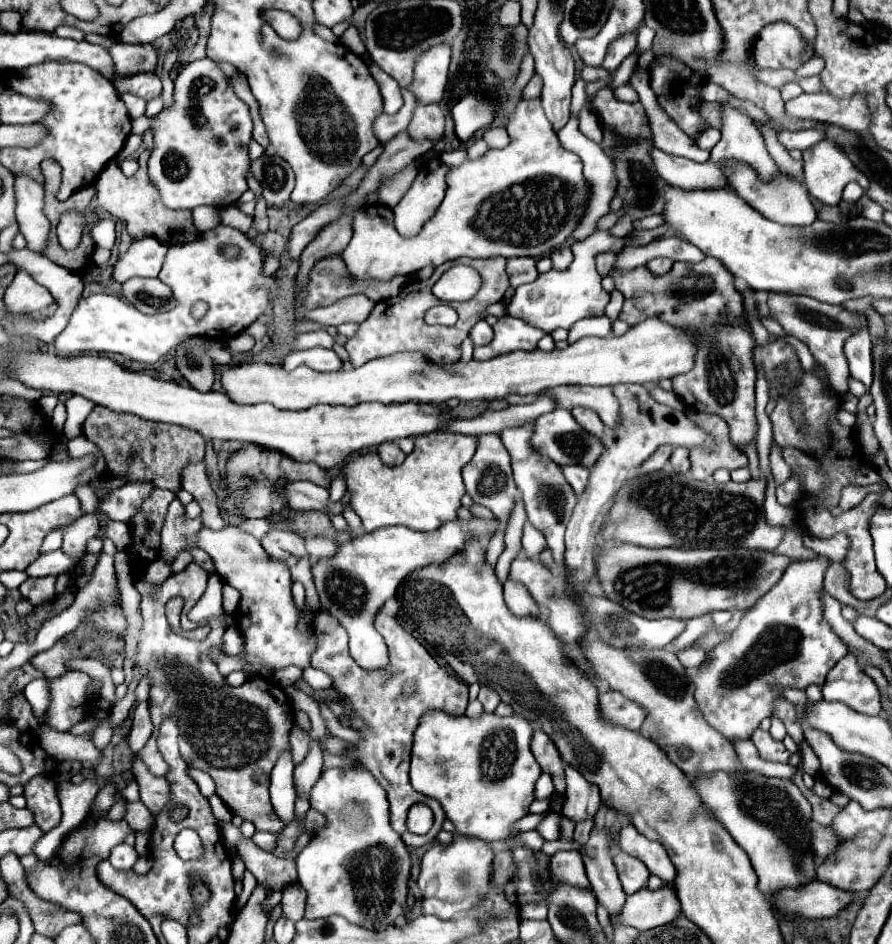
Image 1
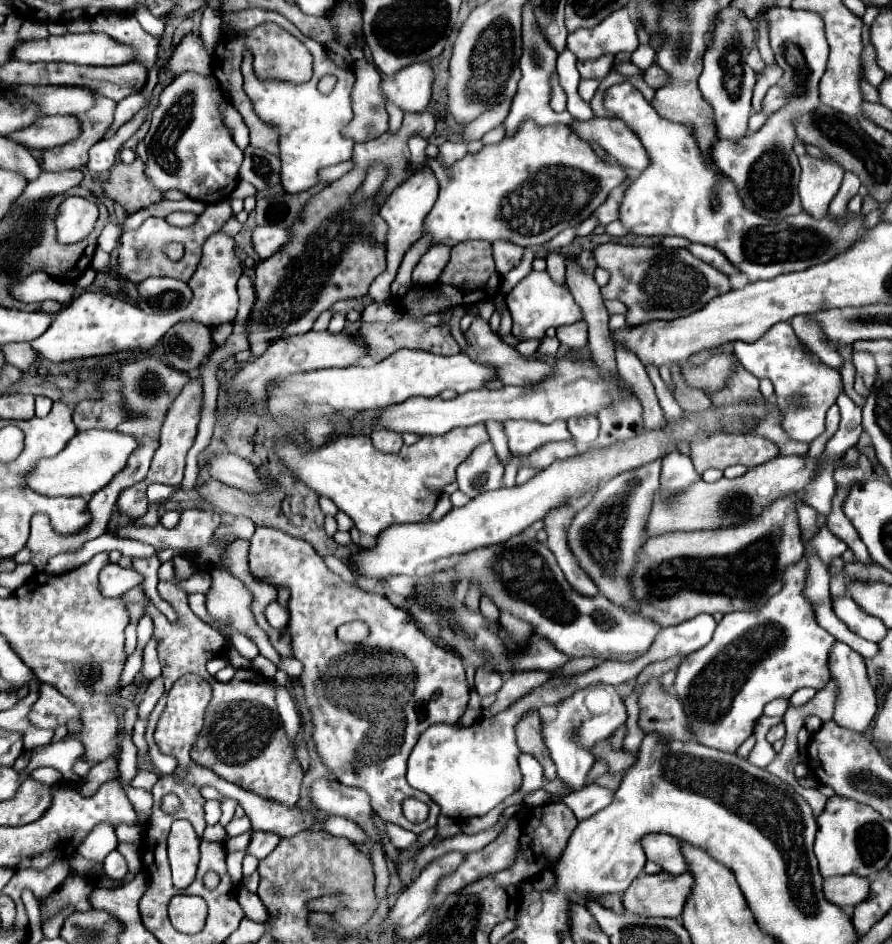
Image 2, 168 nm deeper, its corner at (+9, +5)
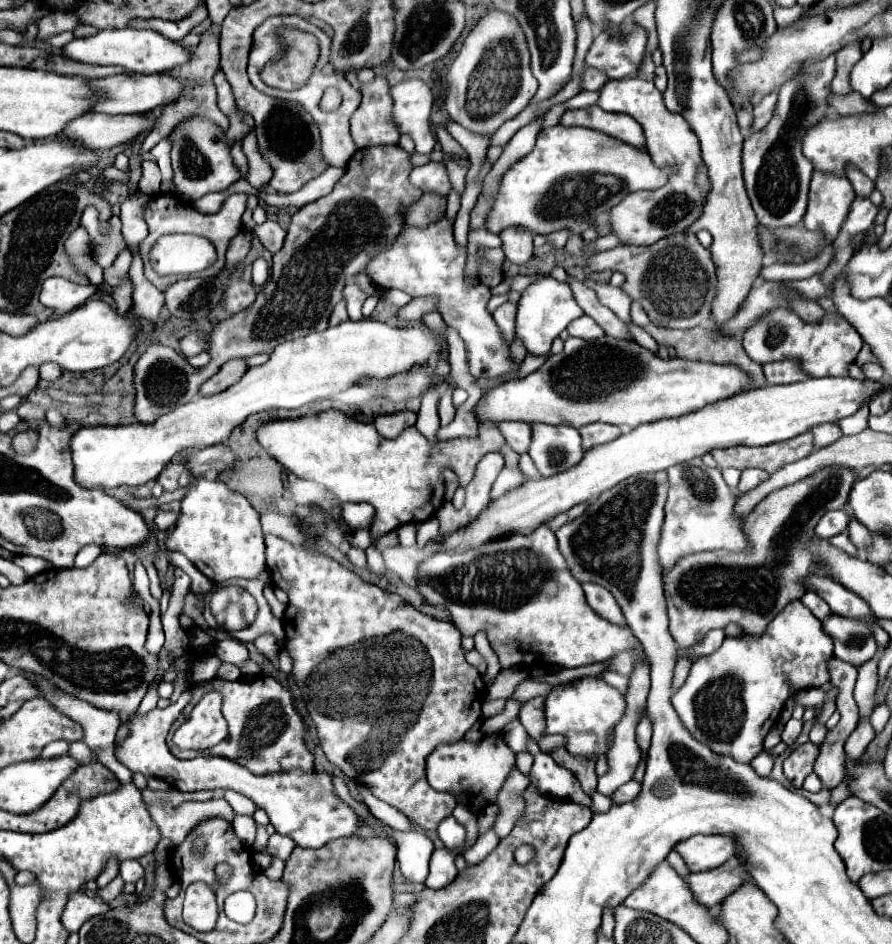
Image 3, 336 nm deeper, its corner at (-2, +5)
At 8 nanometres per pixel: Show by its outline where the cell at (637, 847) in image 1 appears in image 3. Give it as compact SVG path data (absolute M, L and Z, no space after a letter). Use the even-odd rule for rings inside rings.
M692 835L676 843L674 851L684 857L692 873L700 873L726 863L736 853L736 845L730 837L722 835Z

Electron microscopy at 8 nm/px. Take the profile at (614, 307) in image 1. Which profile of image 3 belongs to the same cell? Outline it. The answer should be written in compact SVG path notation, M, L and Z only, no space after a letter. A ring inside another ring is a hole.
M632 301L632 311L630 311L630 315L632 315L632 321L634 321L636 325L640 325L640 327L644 327L646 323L650 323L648 315L644 313L644 309L642 309L642 305L640 305L638 301Z

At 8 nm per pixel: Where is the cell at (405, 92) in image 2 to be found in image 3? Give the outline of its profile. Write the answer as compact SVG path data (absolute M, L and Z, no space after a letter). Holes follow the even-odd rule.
M412 77L412 79L404 79L402 83L394 85L390 89L390 95L394 99L394 121L398 123L400 133L410 133L412 141L416 143L416 153L430 153L436 145L436 139L430 133L430 121L428 121L430 109L432 109L432 103L434 103L430 87L422 79Z

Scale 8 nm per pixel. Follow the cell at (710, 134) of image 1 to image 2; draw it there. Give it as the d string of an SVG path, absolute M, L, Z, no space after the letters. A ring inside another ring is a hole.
M631 83L611 85L605 91L603 105L627 123L649 155L649 167L627 187L619 205L619 221L629 233L659 237L683 235L693 243L717 247L749 281L757 281L829 261L849 249L865 231L861 217L849 217L847 221L823 217L815 221L807 213L785 219L763 219L761 215L749 213L741 205L733 183L705 165L691 129L659 117L637 87ZM715 191L719 193L719 207L713 205Z

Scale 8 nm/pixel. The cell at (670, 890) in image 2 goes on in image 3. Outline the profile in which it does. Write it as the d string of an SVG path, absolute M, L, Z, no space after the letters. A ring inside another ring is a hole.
M738 857L728 859L724 865L704 871L704 873L692 873L690 877L684 877L688 881L688 889L692 889L692 895L700 905L714 909L728 897L740 883L748 879L744 871L744 863Z

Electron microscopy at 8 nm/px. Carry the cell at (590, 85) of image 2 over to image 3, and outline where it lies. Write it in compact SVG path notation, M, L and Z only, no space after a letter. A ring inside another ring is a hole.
M582 91L580 95L576 95L576 97L568 99L564 105L566 105L568 109L584 109L584 107L598 105L598 99L600 99L598 91Z

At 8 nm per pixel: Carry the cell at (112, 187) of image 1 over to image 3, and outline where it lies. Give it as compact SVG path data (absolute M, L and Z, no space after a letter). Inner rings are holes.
M142 161L142 177L140 177L138 187L146 195L160 193L160 169L154 161Z

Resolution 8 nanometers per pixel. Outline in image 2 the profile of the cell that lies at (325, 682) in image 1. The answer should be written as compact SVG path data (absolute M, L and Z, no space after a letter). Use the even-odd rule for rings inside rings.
M281 657L281 661L277 663L277 667L281 669L281 671L285 671L289 677L299 677L301 675L301 671L303 671L303 665L297 661L297 659L285 659L285 657Z

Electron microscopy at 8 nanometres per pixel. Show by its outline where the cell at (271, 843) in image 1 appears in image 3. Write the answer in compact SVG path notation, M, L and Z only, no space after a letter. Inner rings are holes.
M274 833L270 839L268 839L268 845L266 845L266 851L270 853L270 855L274 855L274 857L280 857L280 859L288 859L290 857L290 853L292 853L292 849L294 849L296 845L294 845L294 841L290 839L290 837L284 837L284 835L278 835L278 833Z

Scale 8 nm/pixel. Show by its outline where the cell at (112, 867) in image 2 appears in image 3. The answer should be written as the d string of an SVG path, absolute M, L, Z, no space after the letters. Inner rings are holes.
M128 859L120 863L120 877L126 883L136 883L144 875L144 867L136 859Z

